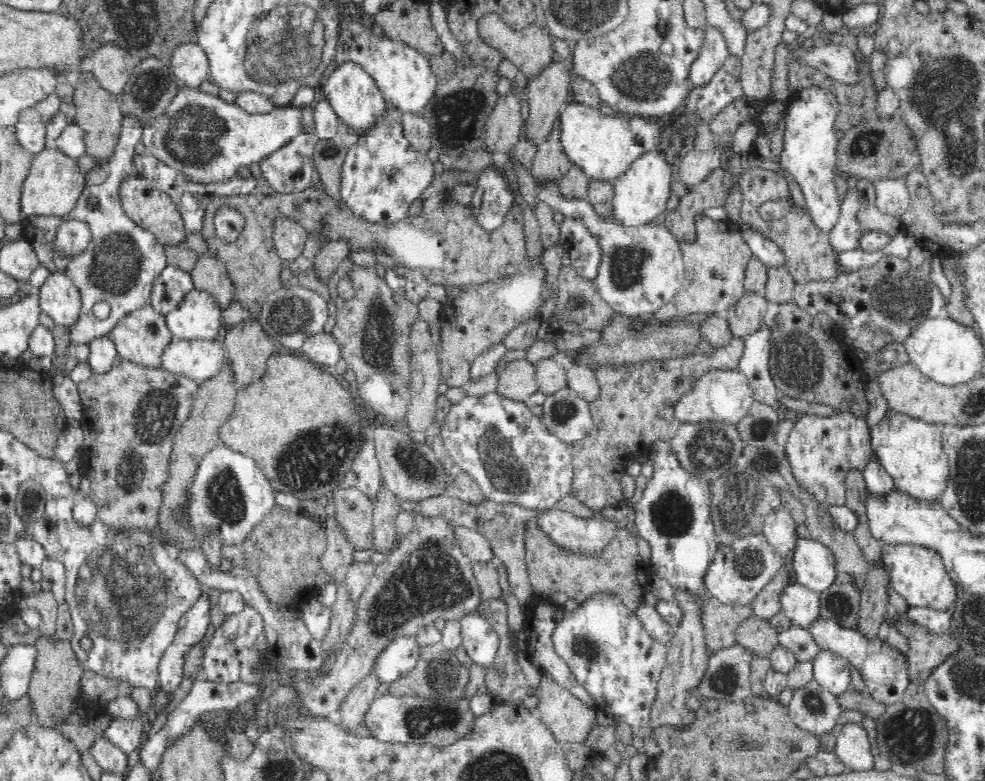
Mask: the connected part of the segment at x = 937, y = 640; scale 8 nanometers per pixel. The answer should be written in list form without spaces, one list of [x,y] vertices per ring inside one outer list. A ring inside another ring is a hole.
[[[904,613],[886,616],[886,622],[903,644],[910,683],[923,685],[931,671],[959,649],[957,640],[950,634],[932,632]]]

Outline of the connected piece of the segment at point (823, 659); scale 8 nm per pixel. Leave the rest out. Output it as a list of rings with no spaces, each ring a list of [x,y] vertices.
[[[822,649],[811,662],[813,679],[832,694],[839,695],[851,686],[850,665],[838,654]]]

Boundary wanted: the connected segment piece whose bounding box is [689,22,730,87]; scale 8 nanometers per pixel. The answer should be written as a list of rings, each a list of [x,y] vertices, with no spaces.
[[[707,22],[702,30],[704,30],[704,38],[702,38],[704,42],[689,70],[692,87],[706,84],[730,56],[724,32],[720,27]]]

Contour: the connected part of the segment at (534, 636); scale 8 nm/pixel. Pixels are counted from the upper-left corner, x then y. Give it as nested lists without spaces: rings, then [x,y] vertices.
[[[534,604],[527,609],[526,624],[524,626],[526,631],[526,654],[530,657],[530,660],[536,670],[541,674],[548,674],[552,677],[560,686],[571,691],[571,693],[579,699],[579,701],[592,712],[597,710],[596,701],[592,698],[592,695],[578,682],[578,679],[573,676],[570,668],[556,655],[554,646],[552,644],[552,632],[558,622],[560,622],[565,613],[565,607],[555,604]]]

